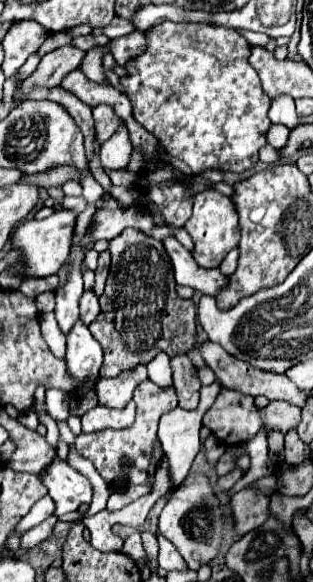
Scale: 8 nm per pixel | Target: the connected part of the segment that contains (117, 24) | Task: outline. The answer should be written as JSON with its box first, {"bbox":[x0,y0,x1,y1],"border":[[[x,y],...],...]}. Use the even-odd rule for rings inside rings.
{"bbox":[92,16,135,39],"border":[[[115,16],[110,25],[102,29],[101,28],[92,29],[92,35],[104,34],[111,39],[127,35],[128,33],[132,33],[132,31],[135,31],[132,23],[123,20],[118,16]]]}

